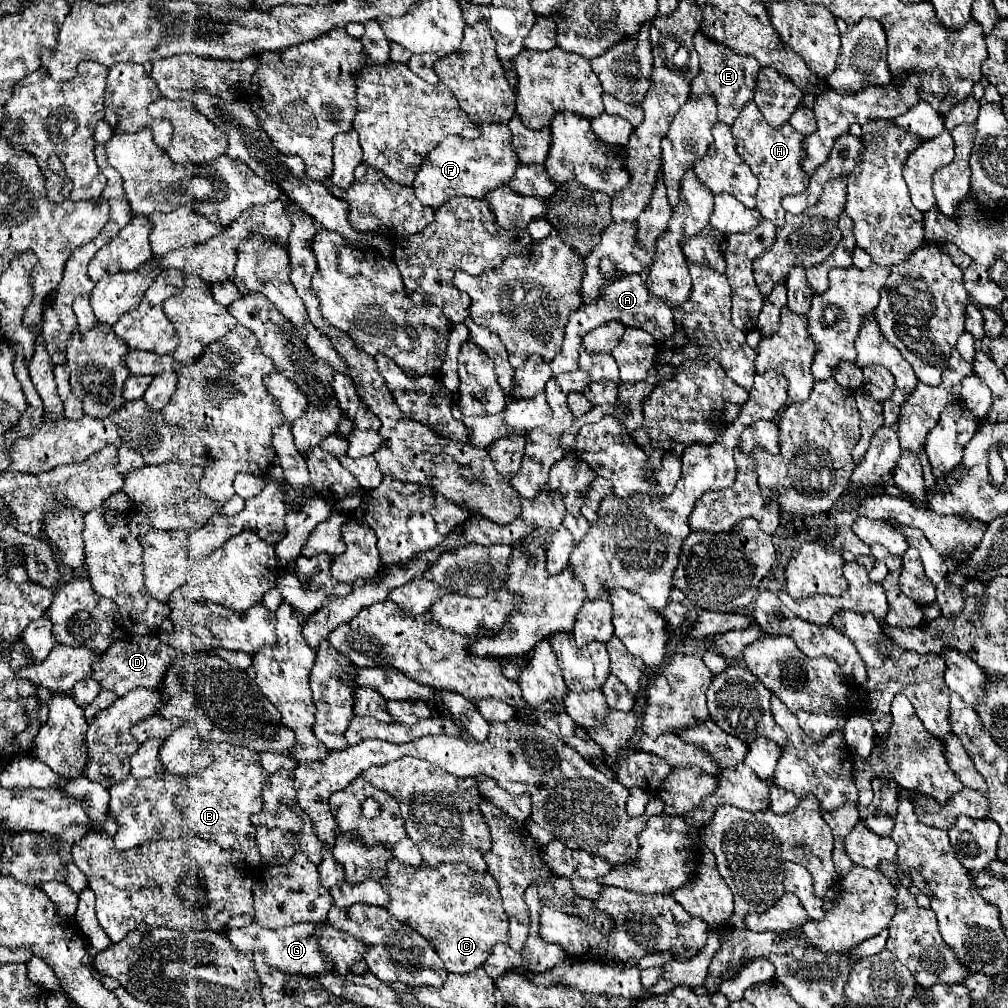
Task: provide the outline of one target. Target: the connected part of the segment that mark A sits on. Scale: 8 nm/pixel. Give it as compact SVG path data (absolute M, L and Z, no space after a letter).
M642 275L618 277L616 281L604 283L600 287L600 295L598 295L598 299L594 303L590 303L590 305L584 303L576 313L572 313L572 317L570 317L570 321L566 325L566 335L564 335L562 351L550 361L554 377L556 377L556 373L578 369L578 349L582 345L580 335L584 335L586 331L592 331L592 329L604 325L606 321L620 321L626 327L644 329L656 341L662 341L664 337L668 337L668 333L672 333L672 309L658 295L648 291L646 279Z

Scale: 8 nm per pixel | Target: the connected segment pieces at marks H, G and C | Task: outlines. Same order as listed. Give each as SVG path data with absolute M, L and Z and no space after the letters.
M748 101L742 113L738 115L736 123L732 125L732 135L736 141L738 155L748 163L748 167L760 181L756 195L758 201L756 209L764 219L770 219L776 227L782 227L784 225L784 209L780 205L782 197L792 193L802 193L810 181L810 177L800 169L800 161L804 157L804 149L802 149L804 137L796 133L796 129L792 129L790 123L780 127L768 125L754 101Z
M256 923L248 925L248 927L240 927L240 929L230 929L228 931L228 939L232 941L232 945L236 945L236 949L240 949L242 953L246 955L252 955L252 953L262 953L264 959L278 967L280 971L284 973L300 973L300 975L316 975L316 973L330 973L332 971L332 965L328 961L328 957L324 957L324 951L320 949L318 945L318 939L320 939L320 931L324 923L320 925L292 925L288 929L278 929L278 931L272 931L272 929L264 929Z
M424 863L406 869L404 881L386 883L390 883L390 903L386 909L428 939L450 973L468 973L480 967L492 945L508 941L508 917L498 885L488 873L478 873L464 863L440 863L438 867Z

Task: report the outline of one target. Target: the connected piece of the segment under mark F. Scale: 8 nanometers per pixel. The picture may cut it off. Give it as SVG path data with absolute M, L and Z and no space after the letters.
M482 125L480 141L472 141L472 145L464 145L456 141L456 137L444 139L434 151L428 161L424 161L424 169L416 175L412 185L414 195L432 211L440 209L452 197L474 197L482 199L490 189L496 189L512 177L516 171L516 157L512 157L512 133L508 133L506 125Z

